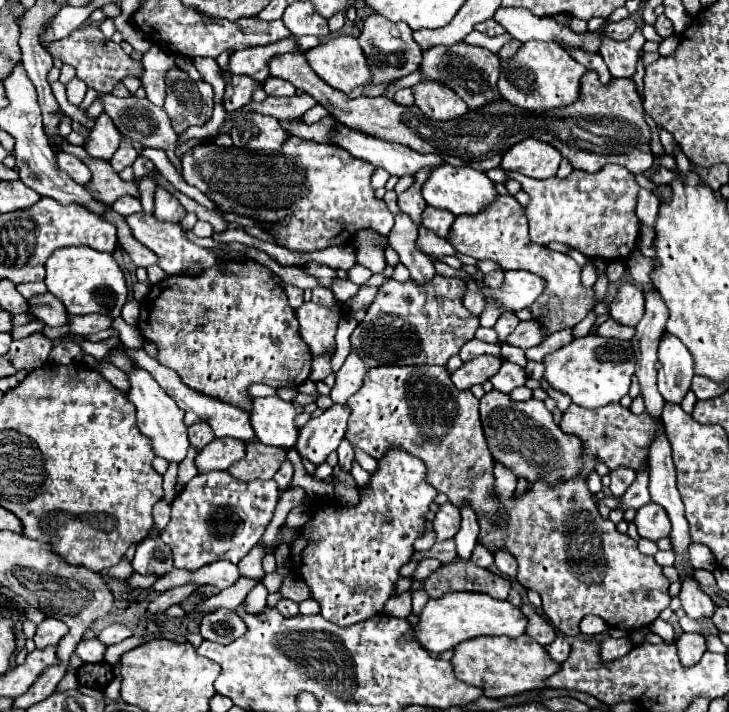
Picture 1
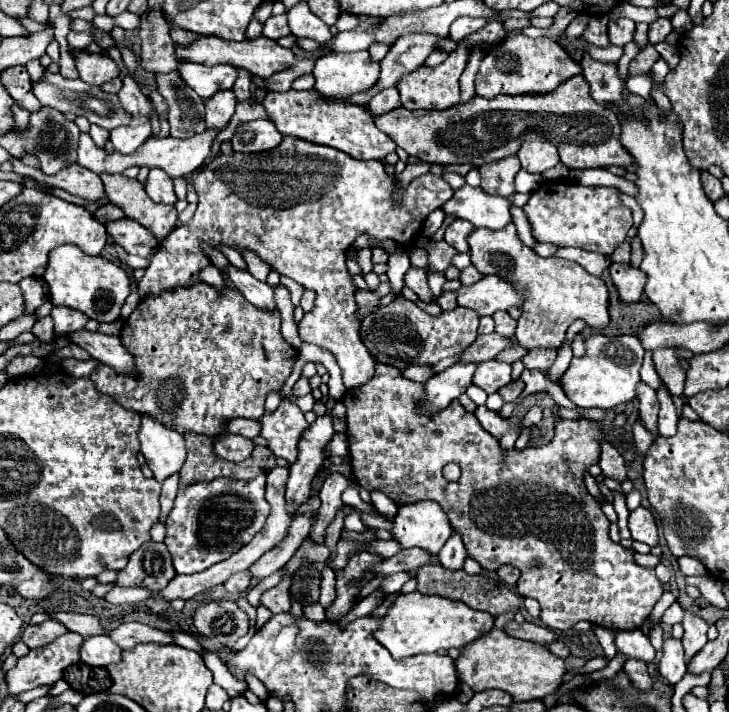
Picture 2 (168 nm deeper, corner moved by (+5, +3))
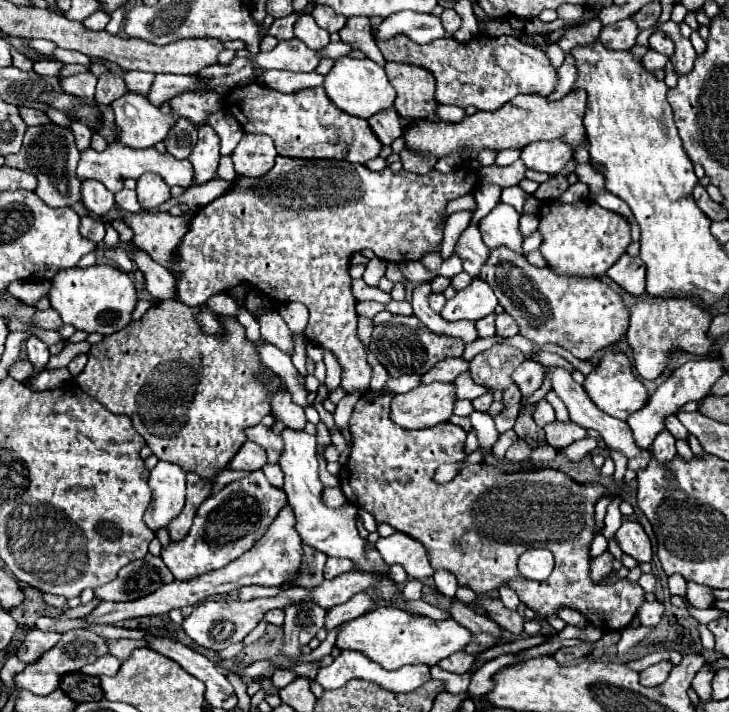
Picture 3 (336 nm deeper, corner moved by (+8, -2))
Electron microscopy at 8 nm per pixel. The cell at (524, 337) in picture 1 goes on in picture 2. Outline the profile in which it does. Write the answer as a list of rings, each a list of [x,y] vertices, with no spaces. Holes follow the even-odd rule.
[[[497,333],[477,335],[477,341],[473,341],[473,345],[469,345],[469,349],[463,351],[461,361],[483,363],[483,361],[493,359],[497,353],[501,353],[503,349],[507,349],[511,345],[513,345],[513,341],[509,337],[501,337]]]

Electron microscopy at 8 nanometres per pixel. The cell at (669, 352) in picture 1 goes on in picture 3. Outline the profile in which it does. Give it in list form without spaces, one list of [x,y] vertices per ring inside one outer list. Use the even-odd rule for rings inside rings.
[[[664,430],[662,434],[658,434],[658,438],[656,438],[654,444],[652,444],[652,454],[654,454],[654,458],[656,458],[658,462],[662,462],[662,464],[672,462],[674,456],[676,456],[674,442],[676,442],[676,440],[674,440],[674,436],[672,436],[668,430]]]

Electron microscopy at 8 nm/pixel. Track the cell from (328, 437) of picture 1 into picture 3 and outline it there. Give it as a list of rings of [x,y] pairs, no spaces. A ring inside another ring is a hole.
[[[286,506],[278,518],[270,524],[270,530],[264,534],[260,542],[252,546],[238,562],[230,562],[230,566],[224,566],[222,570],[214,570],[214,574],[202,574],[198,578],[190,578],[190,582],[170,582],[156,590],[154,594],[148,594],[144,598],[138,598],[134,602],[100,602],[88,616],[82,620],[88,624],[116,624],[122,620],[130,618],[144,618],[144,616],[158,616],[158,614],[168,614],[172,608],[184,608],[198,604],[210,596],[216,594],[228,594],[232,590],[238,590],[242,586],[250,584],[260,584],[260,586],[282,586],[292,582],[298,576],[302,564],[302,542],[298,538],[298,532],[294,530],[294,514],[290,506]]]

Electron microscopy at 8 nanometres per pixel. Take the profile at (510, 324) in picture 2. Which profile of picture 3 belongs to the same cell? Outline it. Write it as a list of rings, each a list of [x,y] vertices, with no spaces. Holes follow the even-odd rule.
[[[498,314],[496,316],[496,334],[508,338],[508,336],[516,336],[518,334],[518,324],[514,322],[514,318],[510,314]]]

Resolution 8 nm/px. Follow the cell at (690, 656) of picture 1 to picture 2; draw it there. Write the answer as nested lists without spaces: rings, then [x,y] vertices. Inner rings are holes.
[[[675,637],[665,639],[665,643],[663,643],[663,653],[665,655],[661,659],[659,671],[671,685],[677,685],[683,679],[685,671],[687,671],[683,651],[685,649],[681,649],[681,639],[675,639]]]

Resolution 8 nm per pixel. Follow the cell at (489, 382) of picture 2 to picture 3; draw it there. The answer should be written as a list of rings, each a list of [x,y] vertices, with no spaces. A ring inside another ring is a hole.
[[[468,372],[458,374],[458,378],[454,380],[454,386],[456,386],[456,392],[454,392],[456,400],[464,400],[464,398],[466,398],[466,400],[474,400],[474,398],[478,398],[478,396],[482,396],[482,394],[488,392],[484,386],[476,384],[476,382],[470,378]]]

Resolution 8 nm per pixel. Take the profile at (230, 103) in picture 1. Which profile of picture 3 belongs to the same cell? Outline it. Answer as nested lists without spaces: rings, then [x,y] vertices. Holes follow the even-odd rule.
[[[210,126],[198,130],[198,142],[192,148],[190,164],[194,168],[194,184],[206,184],[216,178],[216,168],[220,160],[220,140]]]

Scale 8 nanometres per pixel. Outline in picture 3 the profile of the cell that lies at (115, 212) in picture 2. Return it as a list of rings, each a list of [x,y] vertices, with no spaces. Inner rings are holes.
[[[84,216],[84,218],[80,220],[80,234],[82,234],[84,238],[92,240],[94,244],[98,244],[98,242],[102,242],[102,238],[104,238],[104,234],[106,234],[106,228],[104,228],[102,222]]]

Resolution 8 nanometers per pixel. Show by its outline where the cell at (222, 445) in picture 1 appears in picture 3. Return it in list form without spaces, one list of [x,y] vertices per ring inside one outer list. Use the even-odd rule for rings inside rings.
[[[162,300],[154,304],[124,332],[106,336],[98,344],[92,344],[88,364],[84,372],[76,376],[76,382],[110,412],[126,414],[132,420],[134,430],[144,438],[146,446],[150,446],[158,460],[174,462],[182,466],[182,470],[194,472],[206,480],[214,480],[228,464],[232,470],[260,470],[268,462],[266,450],[250,440],[246,442],[244,430],[260,424],[260,420],[271,413],[270,398],[278,388],[279,377],[260,364],[254,344],[248,342],[244,326],[236,318],[220,318],[226,328],[226,338],[220,338],[202,334],[194,320],[194,312],[196,310],[190,310],[176,300]],[[261,372],[274,376],[275,381],[264,384],[256,380],[255,374]]]

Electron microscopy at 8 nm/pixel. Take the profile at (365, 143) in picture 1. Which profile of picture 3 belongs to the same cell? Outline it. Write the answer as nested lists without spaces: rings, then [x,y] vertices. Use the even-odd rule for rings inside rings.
[[[254,82],[244,88],[228,90],[222,104],[224,110],[240,122],[246,134],[270,136],[278,154],[286,158],[328,158],[366,164],[376,158],[382,148],[368,122],[338,110],[330,98],[326,98],[326,90],[322,88],[304,88],[292,94],[282,94]]]

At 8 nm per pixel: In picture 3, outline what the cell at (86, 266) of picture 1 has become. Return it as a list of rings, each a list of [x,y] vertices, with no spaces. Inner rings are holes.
[[[94,264],[90,268],[68,268],[60,270],[52,278],[52,288],[48,292],[52,308],[60,314],[64,324],[74,326],[84,332],[98,332],[110,336],[124,330],[132,322],[132,312],[136,308],[136,288],[130,276],[108,264]]]

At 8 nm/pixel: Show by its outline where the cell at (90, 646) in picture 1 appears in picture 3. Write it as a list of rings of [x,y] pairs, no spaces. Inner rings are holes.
[[[108,654],[104,658],[98,658],[94,664],[86,664],[82,668],[82,672],[88,676],[114,676],[118,672],[118,668],[120,668],[120,660],[112,654]]]

